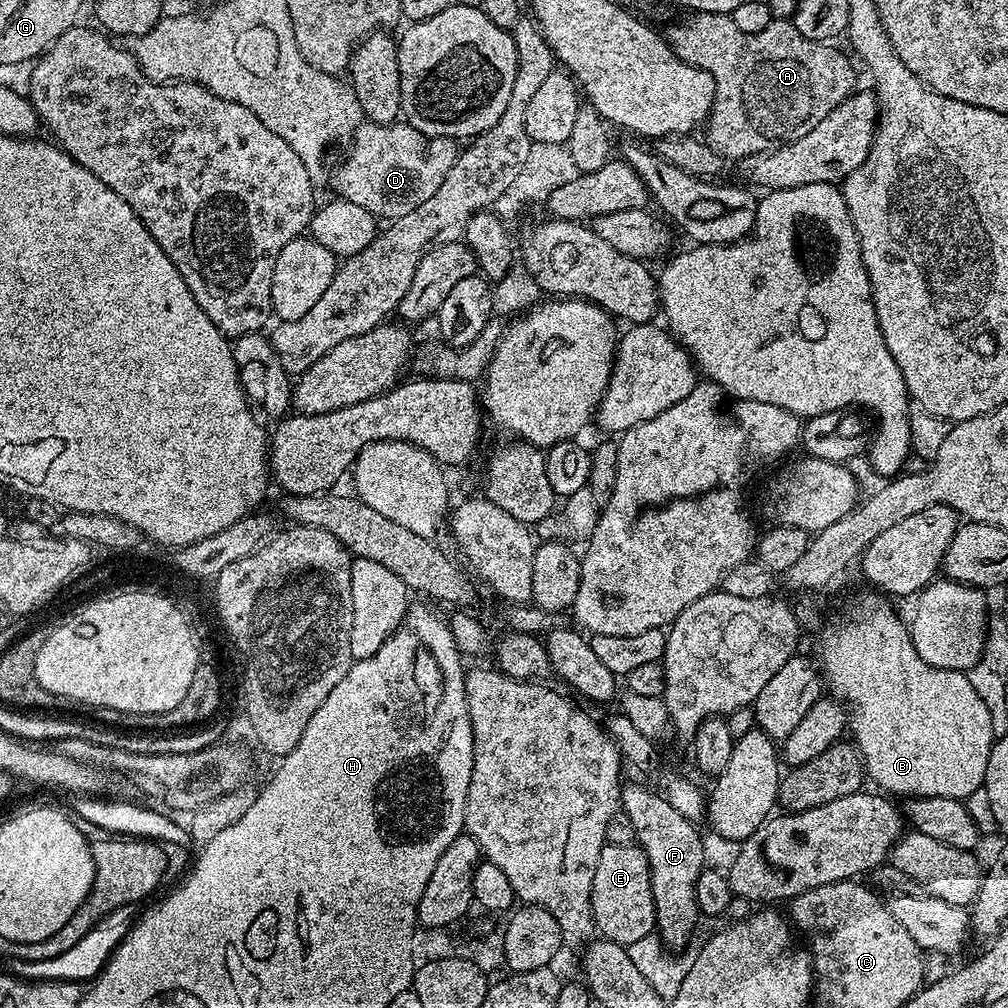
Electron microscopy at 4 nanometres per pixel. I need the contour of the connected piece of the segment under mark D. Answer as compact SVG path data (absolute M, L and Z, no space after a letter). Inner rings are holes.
M365 122L352 133L352 145L344 156L344 161L336 168L332 176L332 184L336 187L335 195L346 202L354 202L354 206L362 206L371 216L383 218L391 222L402 218L402 214L410 214L410 210L418 210L426 198L432 197L434 190L442 186L446 174L450 174L450 166L454 166L458 155L457 141L451 136L427 136L414 130L406 122L395 124L373 124Z

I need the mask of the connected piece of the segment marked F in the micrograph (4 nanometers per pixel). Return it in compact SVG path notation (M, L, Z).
M625 783L620 790L620 808L628 815L630 822L634 822L636 844L648 856L656 911L655 931L669 949L683 949L698 921L694 890L700 873L706 867L704 844L700 841L697 825L682 818L682 814L666 802L663 794L656 790L651 792L644 784Z

